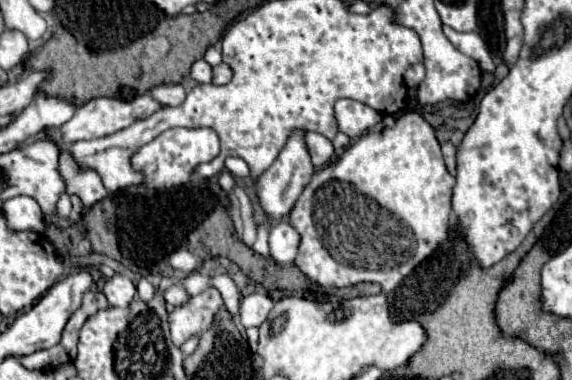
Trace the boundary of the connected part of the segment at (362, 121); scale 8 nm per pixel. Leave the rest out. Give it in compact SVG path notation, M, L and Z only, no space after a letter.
M338 99L334 109L338 119L338 129L352 139L360 137L362 133L366 133L368 129L372 129L376 123L382 121L382 115L378 111L354 99Z

